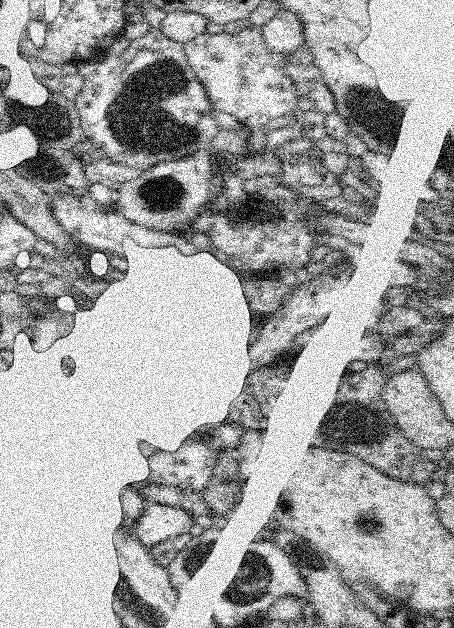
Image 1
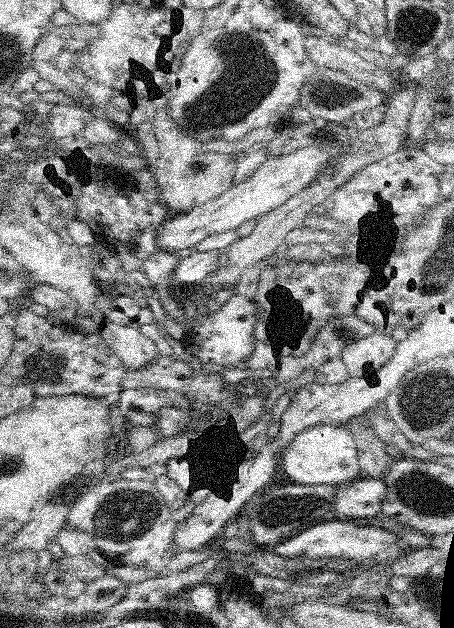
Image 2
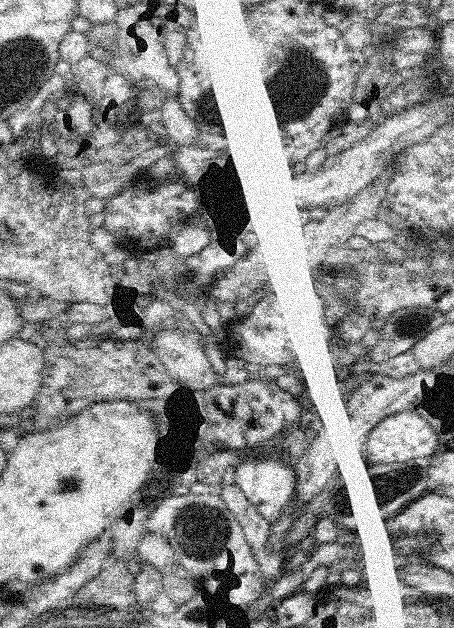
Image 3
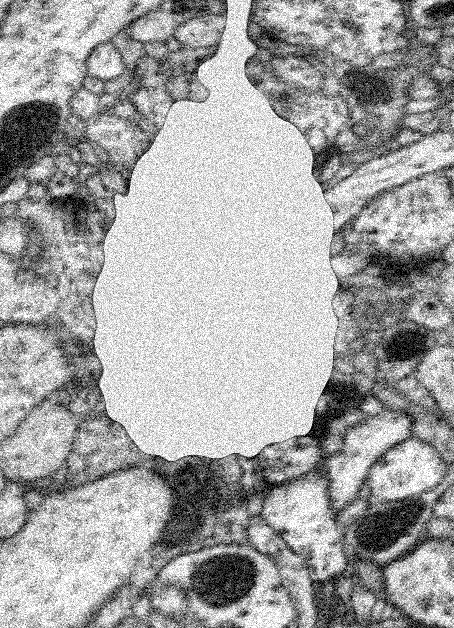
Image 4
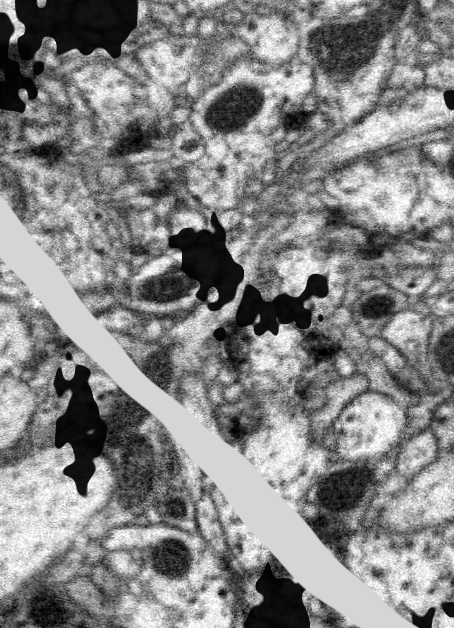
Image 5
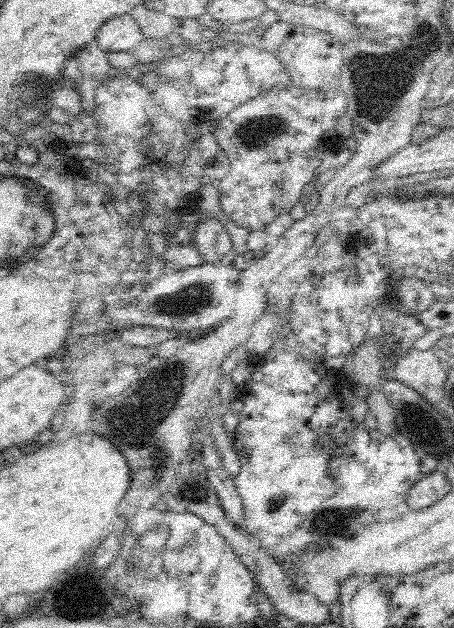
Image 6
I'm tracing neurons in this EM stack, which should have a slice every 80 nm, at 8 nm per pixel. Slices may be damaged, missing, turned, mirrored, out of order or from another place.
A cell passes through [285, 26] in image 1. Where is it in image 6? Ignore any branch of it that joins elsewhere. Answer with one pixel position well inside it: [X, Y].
[123, 35]

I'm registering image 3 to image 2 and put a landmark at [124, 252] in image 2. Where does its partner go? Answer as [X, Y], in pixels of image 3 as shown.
[149, 246]

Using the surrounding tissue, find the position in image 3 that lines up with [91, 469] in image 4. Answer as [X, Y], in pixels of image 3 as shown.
[64, 410]

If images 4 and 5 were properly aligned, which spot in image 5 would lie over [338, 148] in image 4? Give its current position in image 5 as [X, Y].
[308, 107]

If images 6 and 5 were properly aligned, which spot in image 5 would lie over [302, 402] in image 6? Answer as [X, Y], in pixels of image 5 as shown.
[298, 371]

